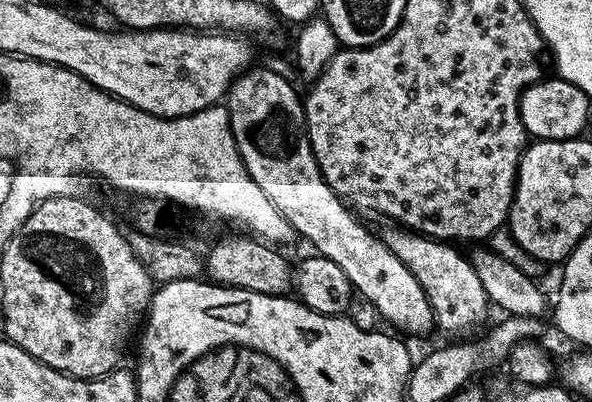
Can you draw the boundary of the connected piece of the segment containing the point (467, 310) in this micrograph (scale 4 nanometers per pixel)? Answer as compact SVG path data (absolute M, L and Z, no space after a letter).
M385 226L379 235L383 243L415 274L415 282L423 286L423 294L427 294L427 302L433 311L433 322L438 329L450 332L450 337L461 338L464 332L473 334L484 322L491 311L491 303L487 291L479 282L479 274L474 270L468 255L463 251L456 252L452 243L434 240L432 236L422 236L419 232L411 232L400 226Z

